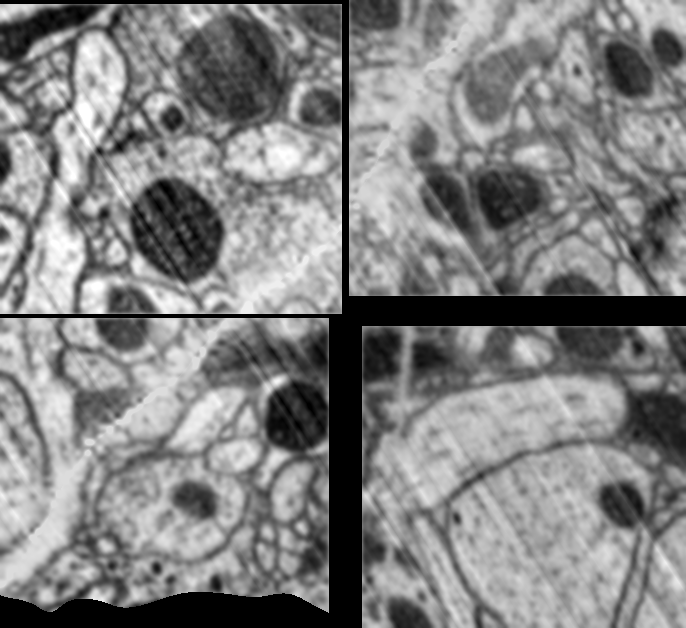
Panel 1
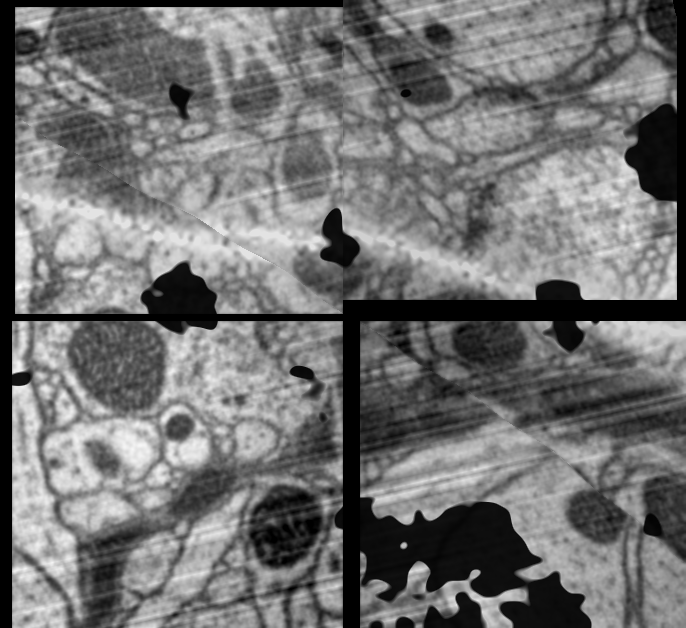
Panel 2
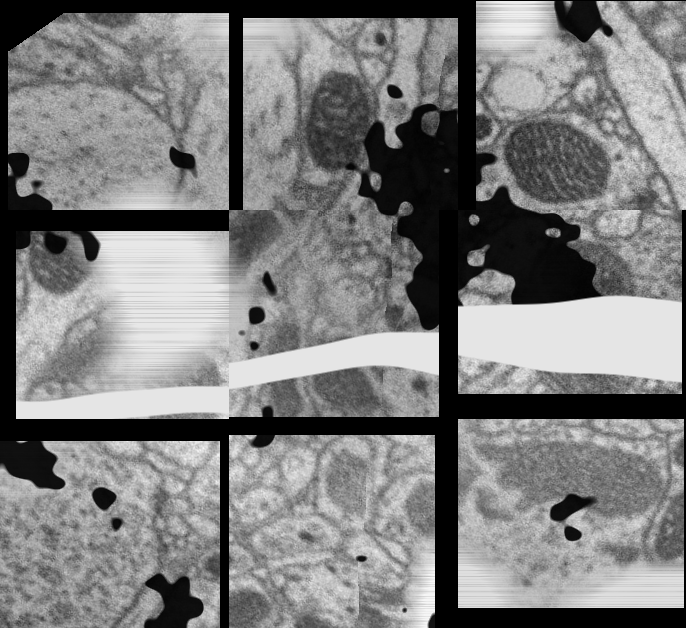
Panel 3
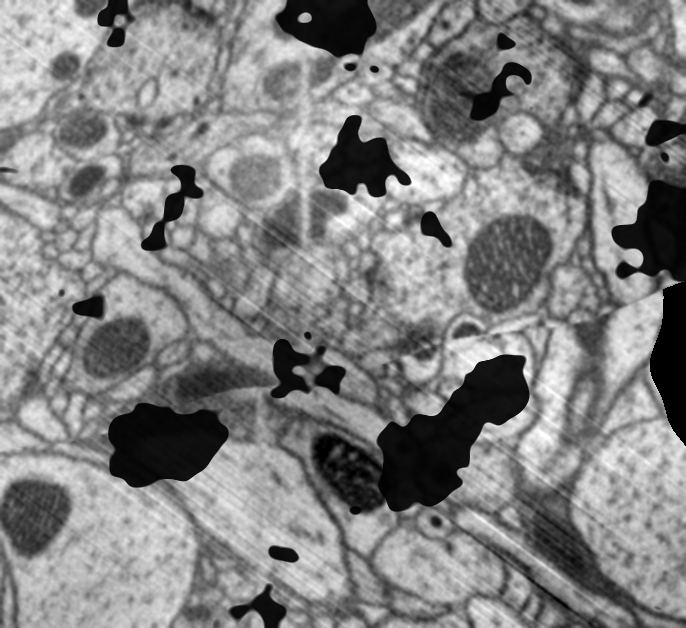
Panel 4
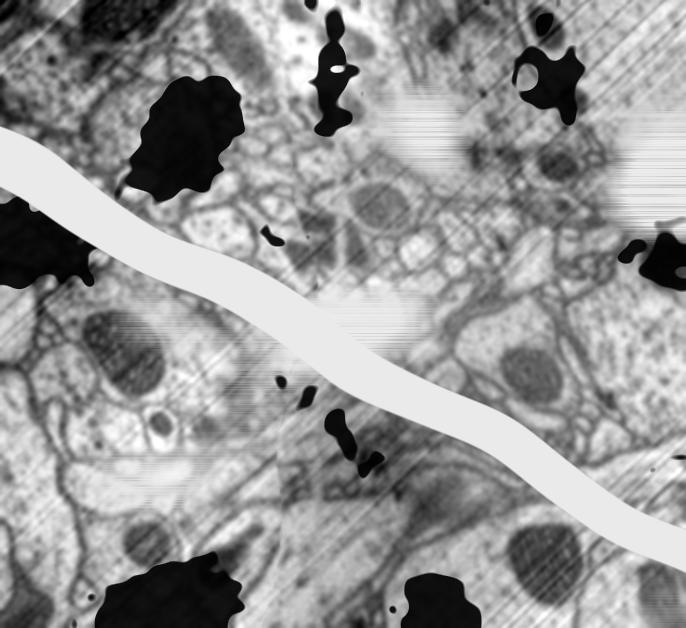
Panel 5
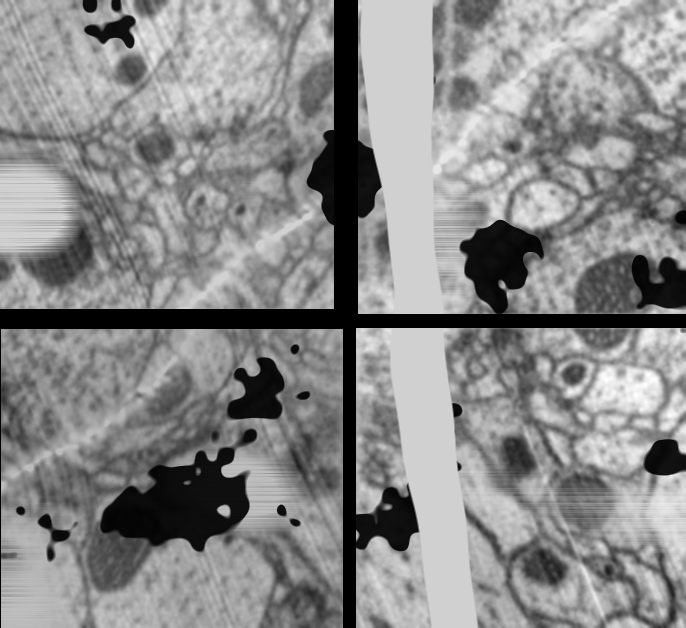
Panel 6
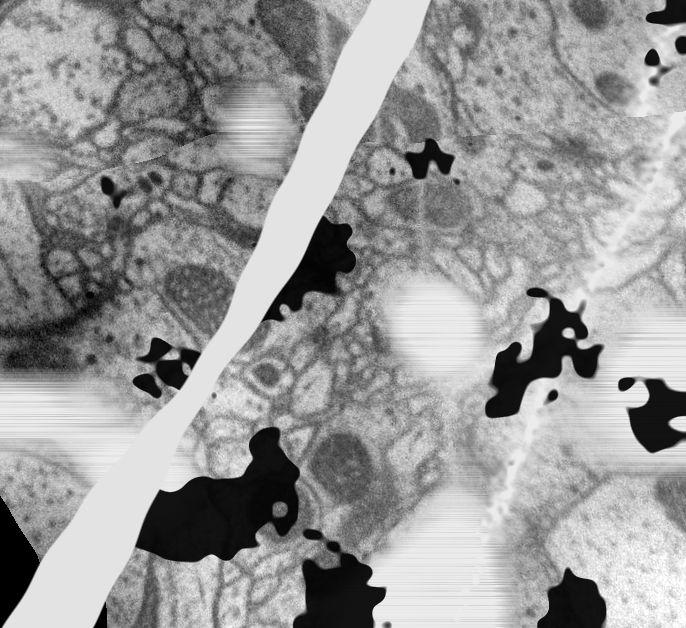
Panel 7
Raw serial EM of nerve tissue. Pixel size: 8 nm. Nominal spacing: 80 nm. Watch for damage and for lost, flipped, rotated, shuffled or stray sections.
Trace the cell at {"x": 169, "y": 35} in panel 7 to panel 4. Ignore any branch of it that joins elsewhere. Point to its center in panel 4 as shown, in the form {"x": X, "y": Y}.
{"x": 453, "y": 20}

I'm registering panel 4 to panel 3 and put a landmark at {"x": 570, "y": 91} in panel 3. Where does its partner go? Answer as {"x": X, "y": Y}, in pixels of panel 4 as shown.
{"x": 564, "y": 318}

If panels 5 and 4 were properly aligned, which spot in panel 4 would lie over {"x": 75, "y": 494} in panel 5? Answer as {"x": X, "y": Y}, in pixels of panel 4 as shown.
{"x": 513, "y": 423}

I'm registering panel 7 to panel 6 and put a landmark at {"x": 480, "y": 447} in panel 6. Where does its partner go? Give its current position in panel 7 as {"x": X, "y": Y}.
{"x": 377, "y": 447}

